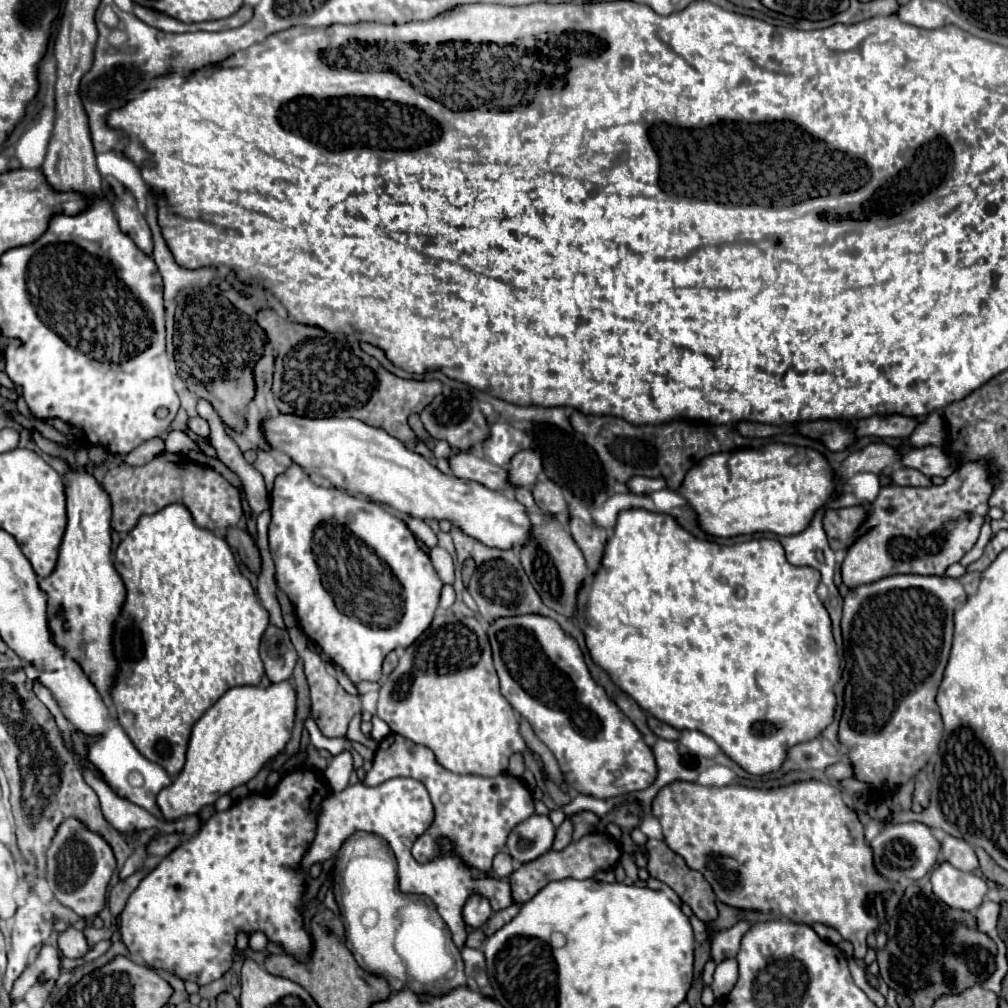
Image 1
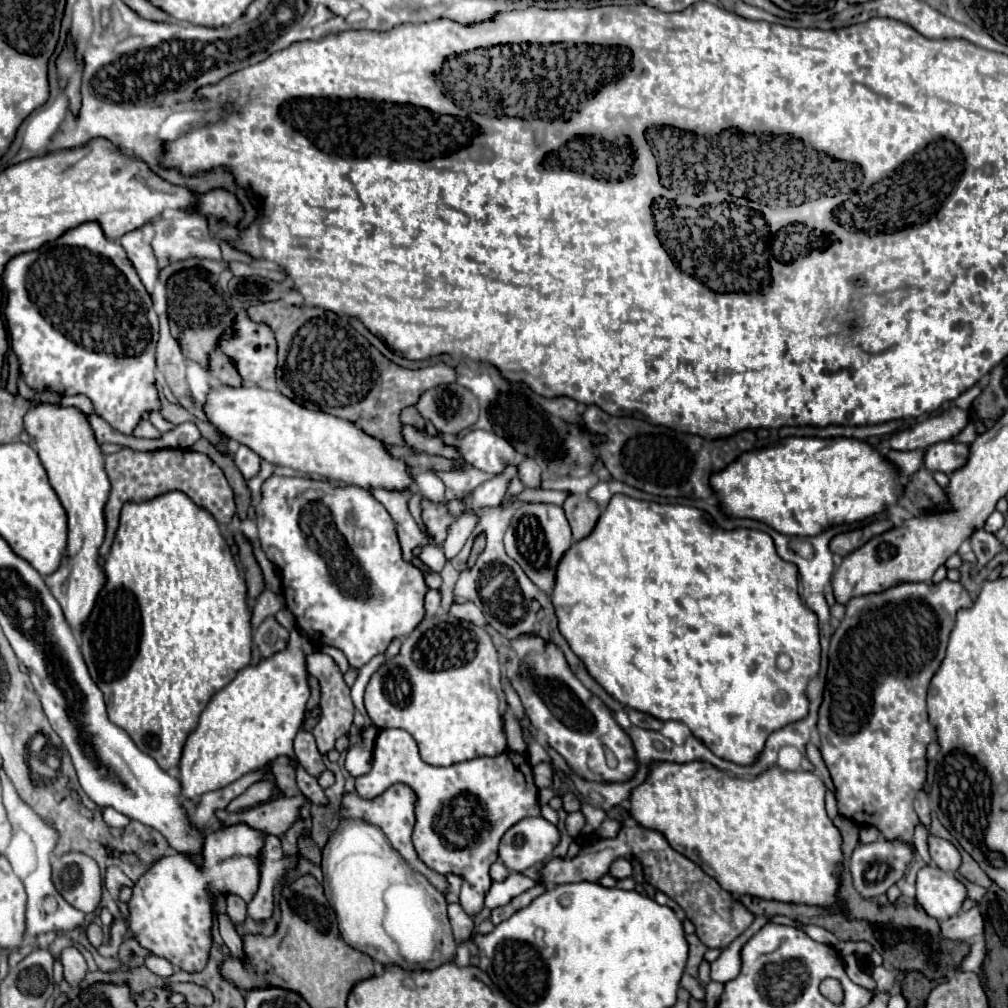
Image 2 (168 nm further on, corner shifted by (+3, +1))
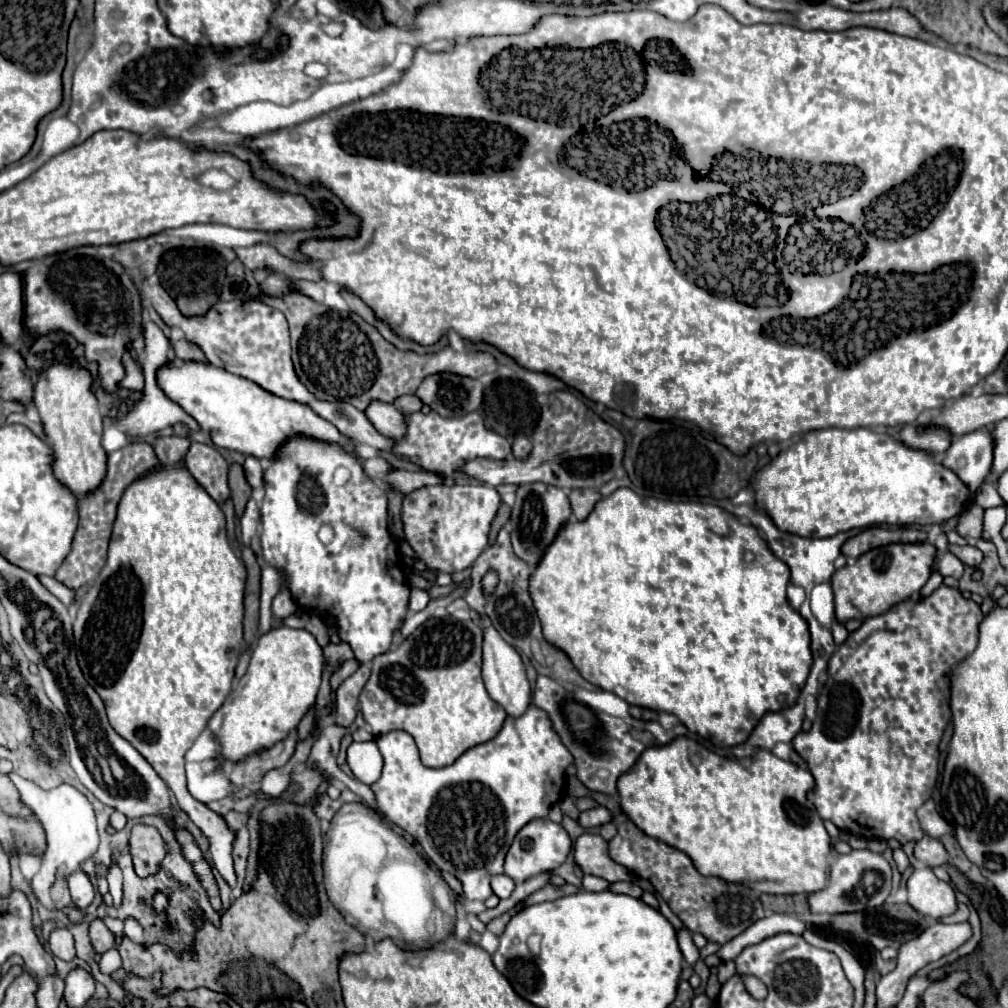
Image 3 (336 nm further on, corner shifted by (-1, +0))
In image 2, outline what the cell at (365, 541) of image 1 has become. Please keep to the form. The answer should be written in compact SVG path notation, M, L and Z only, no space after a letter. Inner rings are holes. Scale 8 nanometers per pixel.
M272 474L264 484L262 484L262 498L256 506L256 524L258 524L258 534L260 534L260 548L264 550L266 558L276 566L280 580L282 580L282 596L286 600L286 606L294 612L296 616L296 626L300 632L304 632L310 640L318 644L330 644L338 650L342 650L348 658L348 664L354 668L362 668L372 656L384 652L392 638L402 638L408 636L418 622L424 618L424 594L426 594L426 584L422 578L422 572L414 568L410 562L404 562L398 536L396 536L396 524L386 512L386 508L370 496L368 490L358 488L358 486L336 486L330 480L312 480L304 476L278 476Z

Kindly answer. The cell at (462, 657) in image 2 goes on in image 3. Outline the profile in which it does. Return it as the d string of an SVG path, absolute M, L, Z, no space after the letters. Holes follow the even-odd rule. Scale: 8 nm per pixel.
M428 619L394 651L374 659L372 675L360 695L360 709L374 735L384 735L394 729L408 731L426 767L452 765L468 749L486 743L498 735L506 719L506 711L488 695L482 679L482 645L484 631L472 619Z

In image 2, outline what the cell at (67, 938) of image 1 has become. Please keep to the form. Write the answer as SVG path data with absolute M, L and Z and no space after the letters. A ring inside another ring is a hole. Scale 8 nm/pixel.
M66 948L62 952L62 958L60 958L62 966L64 966L64 980L70 984L70 986L78 986L88 968L86 968L86 960L82 958L82 954L76 950L76 948Z

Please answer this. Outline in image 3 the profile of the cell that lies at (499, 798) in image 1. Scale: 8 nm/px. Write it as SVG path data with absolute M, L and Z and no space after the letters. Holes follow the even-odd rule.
M530 705L518 719L506 717L504 727L494 739L468 749L452 765L440 769L422 765L418 747L406 731L390 731L376 737L376 743L384 757L382 777L370 785L376 795L378 809L390 821L406 829L440 871L452 873L462 881L464 897L468 901L486 901L492 895L490 877L502 871L502 863L514 835L528 821L546 817L550 805L562 799L566 787L564 769L572 763L572 755L552 731L544 711L536 705Z

